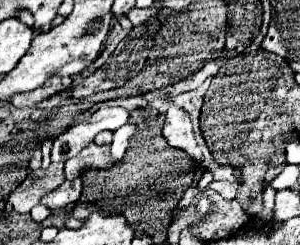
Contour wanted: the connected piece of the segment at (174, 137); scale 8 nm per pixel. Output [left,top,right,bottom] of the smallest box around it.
[163,106,203,162]

